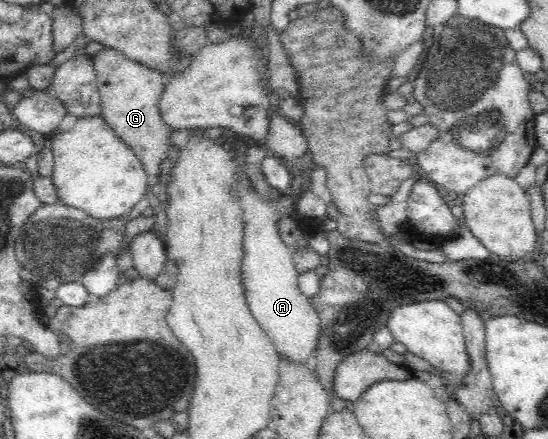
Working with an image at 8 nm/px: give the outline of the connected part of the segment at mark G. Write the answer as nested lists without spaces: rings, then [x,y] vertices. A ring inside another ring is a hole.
[[[108,47],[96,52],[91,57],[91,62],[99,87],[104,122],[130,148],[132,154],[144,167],[146,174],[158,176],[162,160],[171,158],[175,154],[175,148],[169,146],[171,132],[172,135],[179,135],[178,132],[164,126],[162,118],[158,116],[158,101],[166,82],[162,78],[162,72],[158,68],[150,68],[128,59],[121,51]]]

